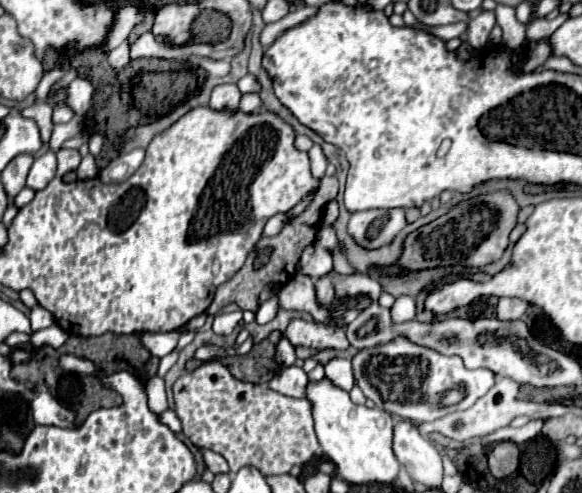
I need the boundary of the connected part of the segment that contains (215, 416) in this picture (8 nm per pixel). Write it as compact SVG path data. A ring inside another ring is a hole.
M207 362L203 366L199 366L197 370L193 372L185 372L175 384L173 384L173 396L175 396L175 410L183 422L183 434L199 448L207 448L207 450L213 450L213 452L219 452L221 456L225 456L225 460L229 462L229 468L231 468L231 474L237 474L241 468L245 466L253 466L257 468L263 476L271 476L271 474L287 474L293 466L303 466L305 462L309 462L311 458L319 456L321 450L319 450L319 442L317 442L317 436L315 436L315 430L313 430L313 412L311 412L311 402L307 398L289 398L289 396L283 396L271 388L261 388L259 384L249 384L249 382L241 382L237 378L231 376L231 372L221 364L221 362Z

